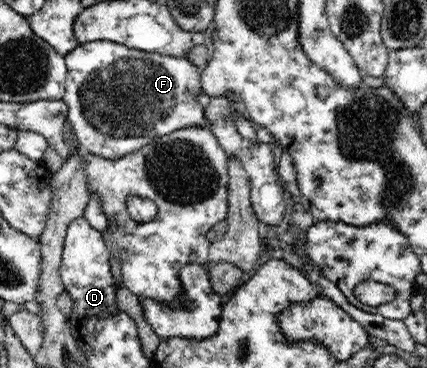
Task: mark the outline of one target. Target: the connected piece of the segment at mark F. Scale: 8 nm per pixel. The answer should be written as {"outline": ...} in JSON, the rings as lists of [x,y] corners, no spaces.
{"outline":[[[93,41],[73,48],[64,58],[67,75],[62,100],[69,108],[67,123],[77,144],[88,153],[111,160],[135,152],[171,132],[212,126],[205,115],[209,95],[203,90],[202,74],[186,57],[149,53],[111,41]]]}

